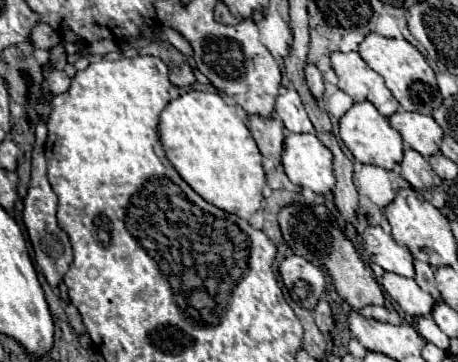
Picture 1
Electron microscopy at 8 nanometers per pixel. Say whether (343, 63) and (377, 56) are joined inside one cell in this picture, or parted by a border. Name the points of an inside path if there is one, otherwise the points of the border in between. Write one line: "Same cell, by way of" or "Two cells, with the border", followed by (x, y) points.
Two cells, with the border (358, 52), (362, 60), (384, 78), (388, 90), (398, 100), (401, 109)

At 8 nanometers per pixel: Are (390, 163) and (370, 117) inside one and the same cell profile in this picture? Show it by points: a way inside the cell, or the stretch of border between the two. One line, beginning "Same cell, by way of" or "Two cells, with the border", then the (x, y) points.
Same cell, by way of (379, 140)

